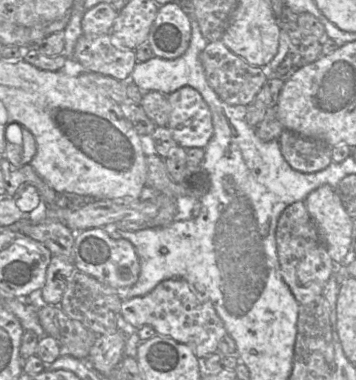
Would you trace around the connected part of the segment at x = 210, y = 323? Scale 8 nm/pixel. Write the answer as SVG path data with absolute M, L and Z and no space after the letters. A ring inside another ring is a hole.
M164 280L145 296L122 300L121 316L133 328L149 325L156 334L189 346L198 359L219 353L218 344L228 335L211 302L200 300L185 280Z

